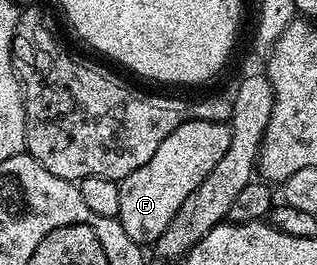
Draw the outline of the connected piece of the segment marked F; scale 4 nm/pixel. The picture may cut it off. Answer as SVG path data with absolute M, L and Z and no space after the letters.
M199 118L183 120L178 126L178 130L174 130L174 134L169 134L162 141L162 146L158 146L158 150L154 150L150 162L138 166L138 170L134 170L134 174L126 174L126 178L119 181L118 218L122 222L122 230L126 230L128 237L134 238L134 242L138 242L142 246L155 245L162 230L166 230L166 226L170 226L170 218L174 218L174 214L178 214L178 206L182 206L182 202L186 202L186 198L190 198L190 194L194 194L194 190L198 190L202 178L206 178L206 174L210 174L210 170L214 170L215 164L221 160L222 154L226 154L231 137L231 123L224 120Z

